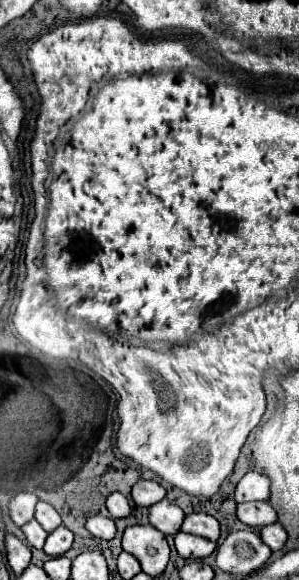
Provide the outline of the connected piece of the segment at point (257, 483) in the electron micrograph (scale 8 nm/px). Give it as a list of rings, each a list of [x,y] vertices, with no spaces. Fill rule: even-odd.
[[[249,471],[235,489],[235,501],[247,503],[247,501],[267,501],[269,499],[269,479],[261,473]]]

